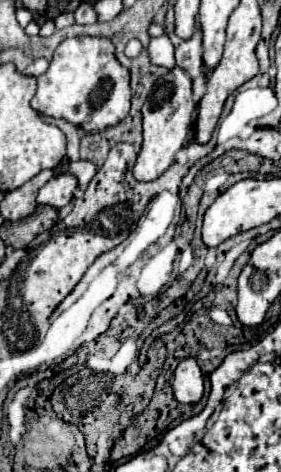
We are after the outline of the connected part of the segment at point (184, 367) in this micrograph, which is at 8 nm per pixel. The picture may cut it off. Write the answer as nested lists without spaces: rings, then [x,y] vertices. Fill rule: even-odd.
[[[186,358],[178,364],[172,380],[174,398],[182,404],[196,404],[204,394],[204,378],[194,358]]]

